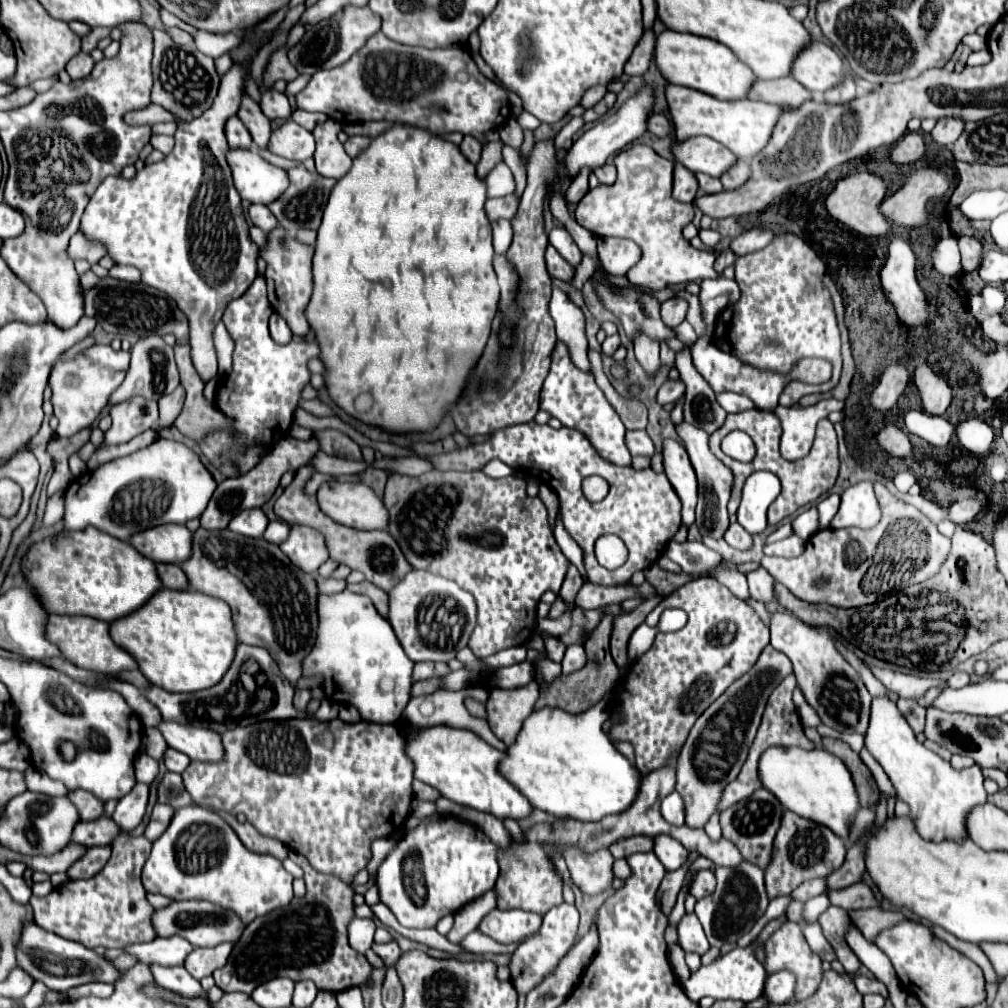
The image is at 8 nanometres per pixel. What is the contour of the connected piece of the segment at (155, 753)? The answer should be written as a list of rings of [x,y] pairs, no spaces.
[[[146,727],[144,729],[142,749],[150,757],[160,761],[163,758],[167,744],[157,728]]]

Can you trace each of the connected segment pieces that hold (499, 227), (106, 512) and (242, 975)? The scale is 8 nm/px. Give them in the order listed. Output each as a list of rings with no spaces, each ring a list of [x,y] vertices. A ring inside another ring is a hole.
[[[501,219],[493,223],[493,245],[495,245],[495,253],[497,255],[505,255],[509,245],[513,239],[513,231],[511,231],[511,223]]]
[[[157,439],[145,449],[103,463],[75,479],[65,491],[63,529],[83,531],[95,527],[111,537],[129,541],[145,529],[165,523],[187,523],[199,517],[215,487],[217,483],[191,447],[171,439]]]
[[[291,851],[289,857],[305,871],[307,893],[303,899],[295,897],[291,905],[275,909],[265,917],[257,917],[245,927],[239,943],[235,943],[229,955],[227,965],[215,971],[215,983],[225,993],[251,993],[257,985],[275,979],[277,975],[293,981],[311,979],[321,991],[339,993],[361,985],[373,969],[365,955],[351,949],[347,939],[347,925],[355,917],[353,885],[335,875],[315,871],[309,861],[295,851]]]

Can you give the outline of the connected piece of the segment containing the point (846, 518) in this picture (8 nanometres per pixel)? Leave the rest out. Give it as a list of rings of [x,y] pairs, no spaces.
[[[871,481],[851,485],[841,495],[841,507],[831,527],[873,527],[879,521],[879,505]]]

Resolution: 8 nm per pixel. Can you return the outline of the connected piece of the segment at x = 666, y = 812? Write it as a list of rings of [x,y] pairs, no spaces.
[[[677,791],[661,801],[661,815],[671,825],[685,825],[685,803]]]

